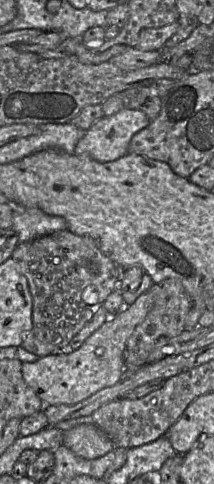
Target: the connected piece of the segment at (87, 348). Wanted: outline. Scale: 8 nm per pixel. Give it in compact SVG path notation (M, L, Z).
M149 291L143 292L132 304L110 317L92 333L77 350L69 354L51 354L36 362L23 362L22 375L27 385L45 405L74 405L104 388L115 385L125 369L128 338L154 305Z

